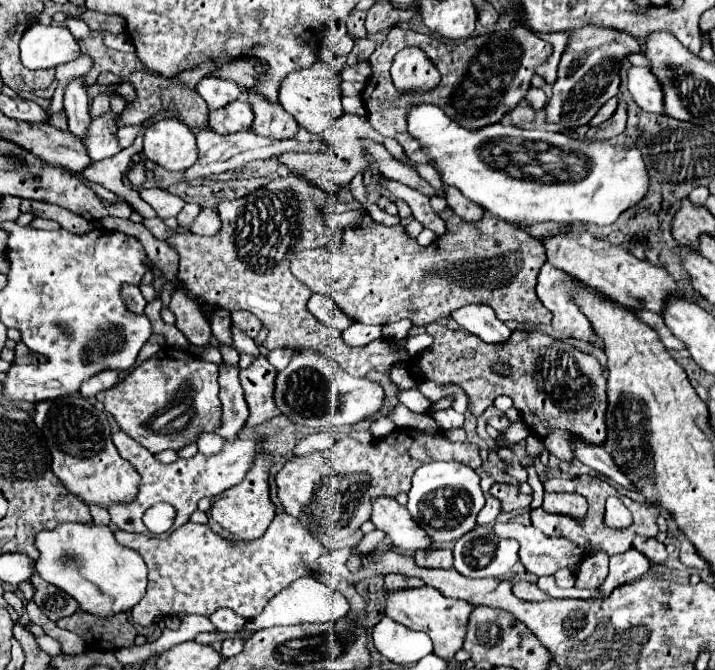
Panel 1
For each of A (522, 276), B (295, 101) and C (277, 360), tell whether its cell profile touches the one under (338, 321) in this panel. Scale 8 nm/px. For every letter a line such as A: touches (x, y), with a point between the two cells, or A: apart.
A: touches (335, 303)
B: apart
C: apart

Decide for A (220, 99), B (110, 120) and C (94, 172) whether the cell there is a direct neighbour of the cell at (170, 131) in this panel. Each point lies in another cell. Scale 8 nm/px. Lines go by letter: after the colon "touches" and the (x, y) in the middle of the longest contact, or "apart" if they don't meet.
A: apart
B: apart
C: touches (142, 142)

